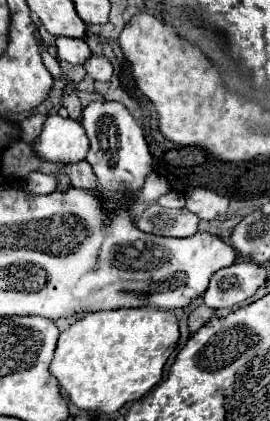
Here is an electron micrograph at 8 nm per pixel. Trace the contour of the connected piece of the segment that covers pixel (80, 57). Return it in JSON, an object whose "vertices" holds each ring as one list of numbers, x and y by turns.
{"vertices":[[56,37,56,51,60,61,68,63,84,63,92,53,82,39,72,39,72,37]]}

